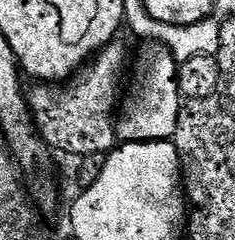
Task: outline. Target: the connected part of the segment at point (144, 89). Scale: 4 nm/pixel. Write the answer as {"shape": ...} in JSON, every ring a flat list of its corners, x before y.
{"shape":[[145,41,140,44,141,52,137,55,137,64,132,64,131,79,133,84,128,84,123,95,123,102,119,107,119,114,115,119,117,137,121,143,155,143,158,141,172,140,177,128,177,118,183,106,181,90,177,84,177,69,179,62,176,57,162,43]]}

